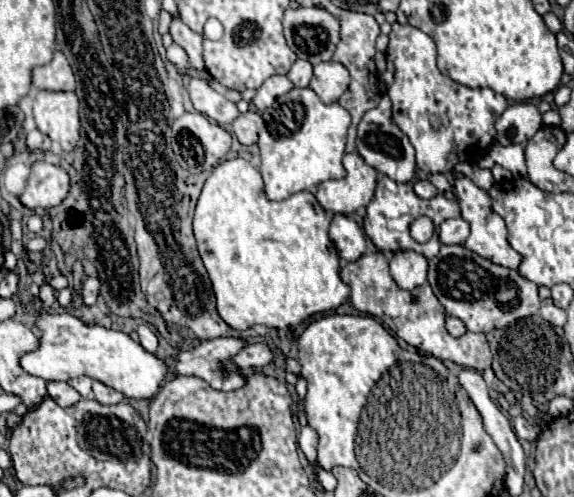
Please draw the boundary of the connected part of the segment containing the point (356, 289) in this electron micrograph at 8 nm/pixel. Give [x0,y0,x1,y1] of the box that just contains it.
[340,252,492,372]

